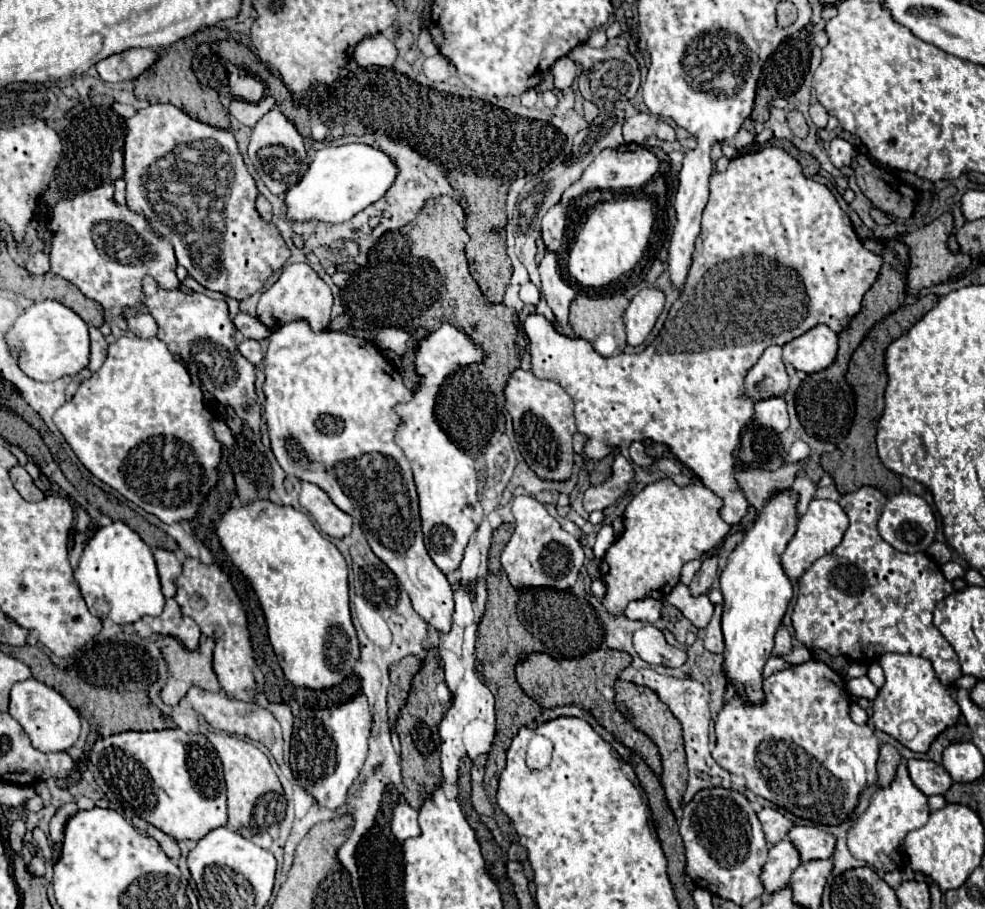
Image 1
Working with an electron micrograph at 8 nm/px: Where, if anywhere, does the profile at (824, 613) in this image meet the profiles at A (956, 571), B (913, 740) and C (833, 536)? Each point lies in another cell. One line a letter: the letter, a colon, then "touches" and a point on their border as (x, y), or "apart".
A: touches (944, 575)
B: touches (920, 656)
C: touches (836, 545)

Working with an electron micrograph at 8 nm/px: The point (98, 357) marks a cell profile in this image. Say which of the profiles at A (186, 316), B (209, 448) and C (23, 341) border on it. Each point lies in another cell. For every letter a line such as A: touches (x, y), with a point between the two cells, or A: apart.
A: apart
B: touches (104, 361)
C: touches (89, 346)

